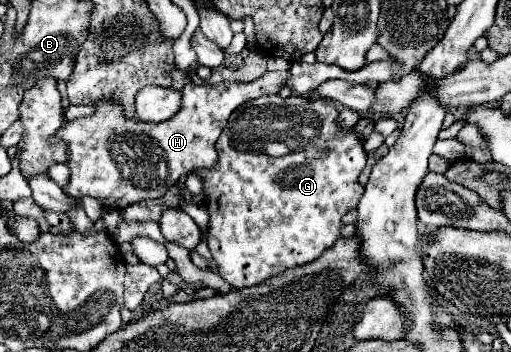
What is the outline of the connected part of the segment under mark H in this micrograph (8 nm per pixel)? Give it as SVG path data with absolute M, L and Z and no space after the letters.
M265 72L261 78L247 84L221 82L215 86L197 86L187 82L181 110L159 124L125 118L119 102L107 98L95 100L95 112L91 116L67 122L55 134L59 140L67 142L69 156L67 166L71 174L63 192L73 198L97 198L107 210L123 210L147 198L161 198L169 186L177 184L179 176L215 166L215 142L235 108L263 94L279 94L287 78L289 72Z

